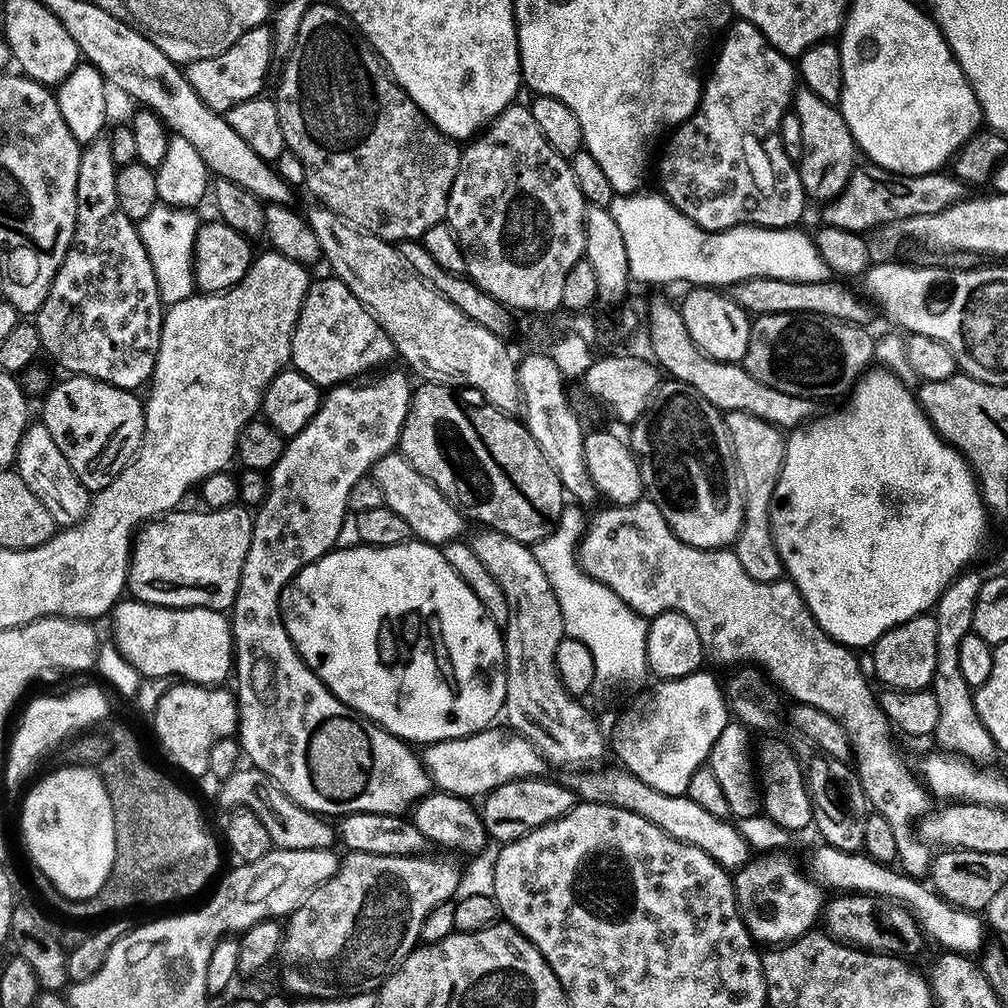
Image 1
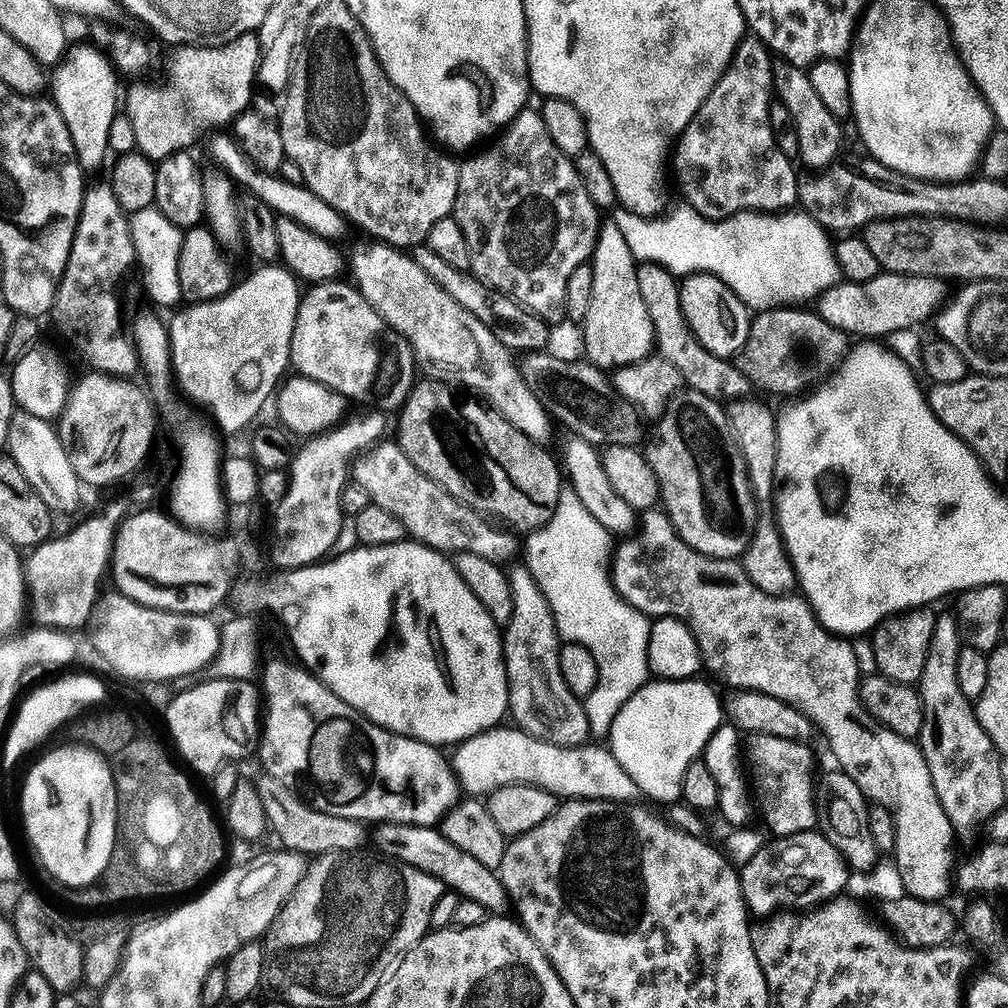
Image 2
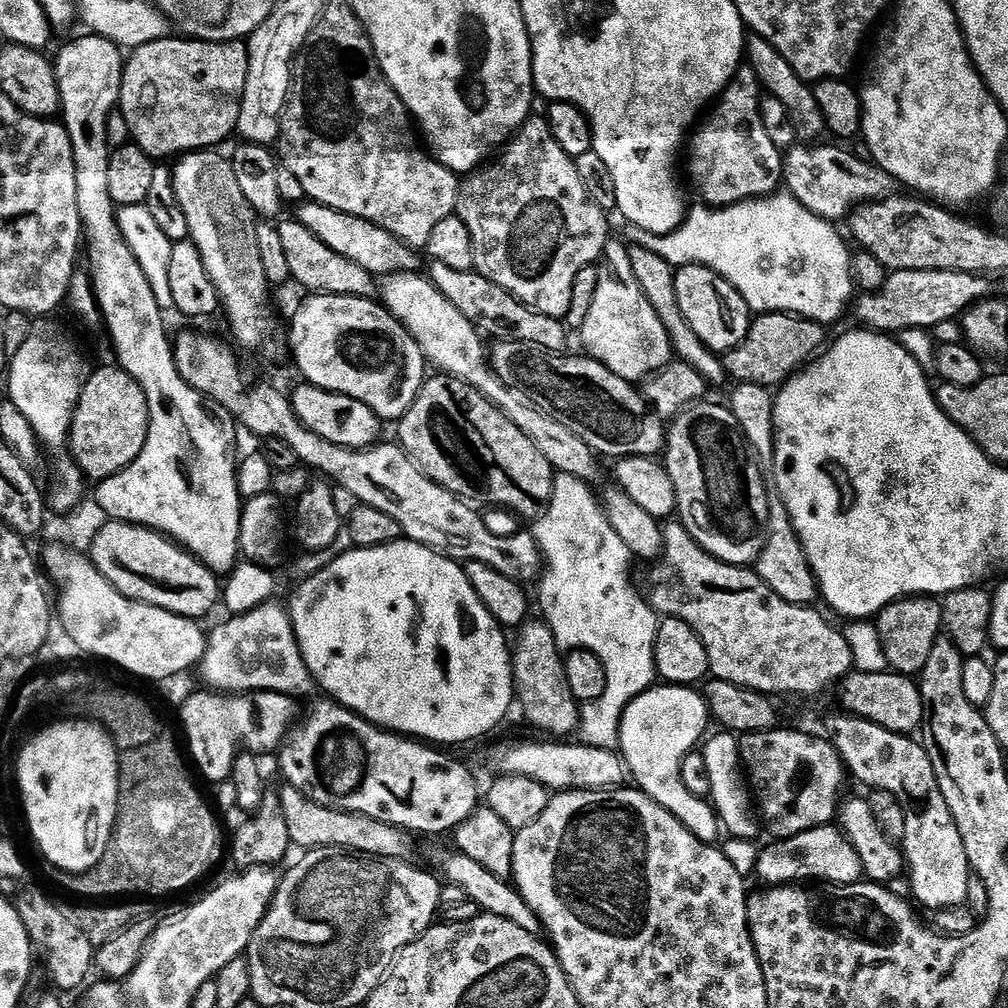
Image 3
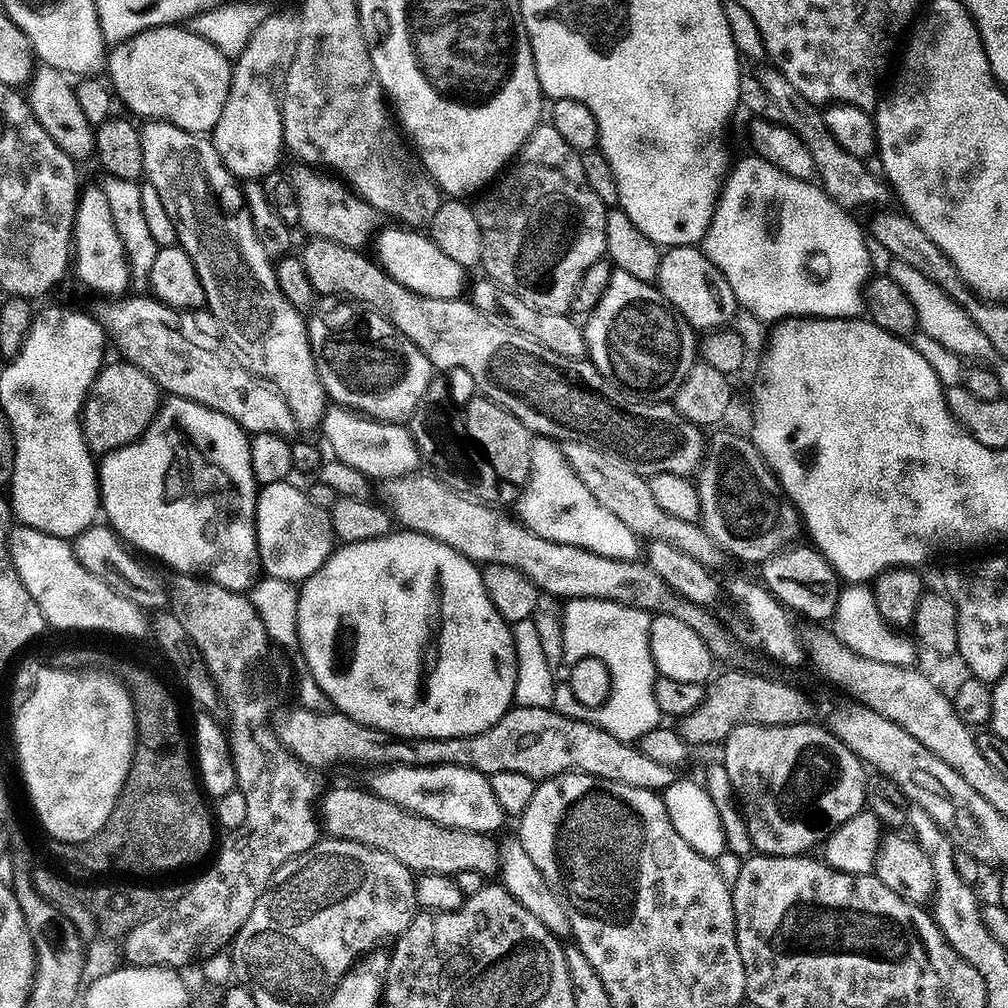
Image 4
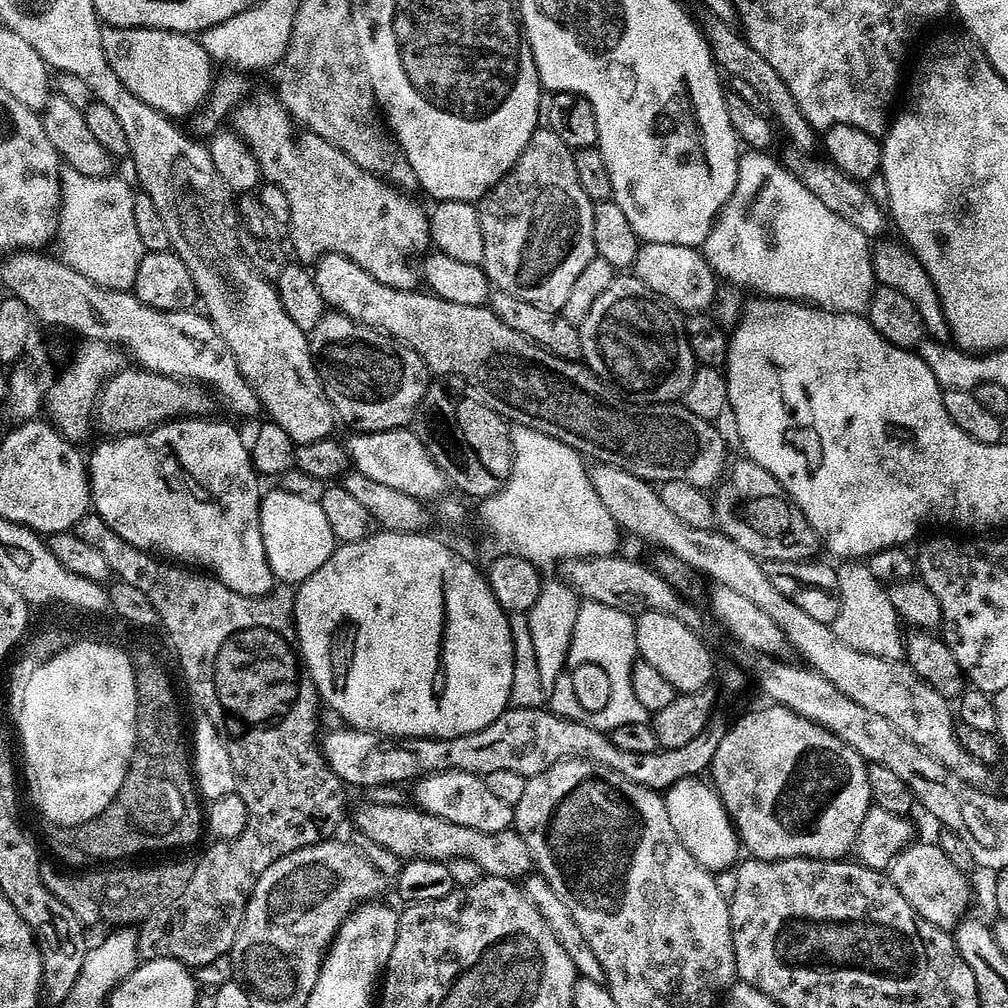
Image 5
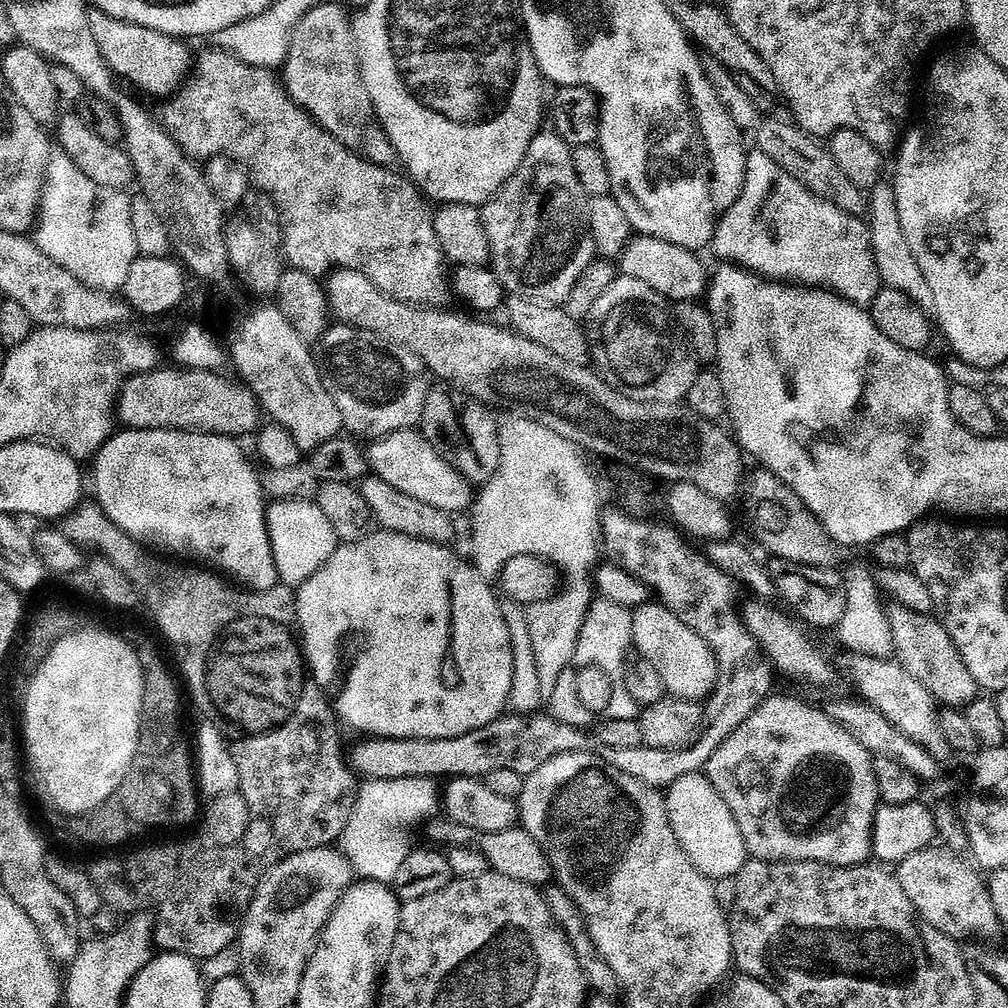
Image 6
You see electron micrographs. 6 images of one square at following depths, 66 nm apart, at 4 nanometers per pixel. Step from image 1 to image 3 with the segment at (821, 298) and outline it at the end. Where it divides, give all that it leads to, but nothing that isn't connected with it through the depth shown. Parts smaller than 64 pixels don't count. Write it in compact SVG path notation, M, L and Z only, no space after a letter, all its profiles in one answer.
M904 270L891 271L886 279L881 283L878 292L870 292L861 296L855 301L856 316L862 320L865 327L873 331L879 331L885 334L896 334L901 330L908 328L929 329L935 327L939 321L951 321L960 315L963 315L972 305L985 299L993 299L996 293L996 286L991 281L991 277L984 274L964 273L962 271L918 271Z

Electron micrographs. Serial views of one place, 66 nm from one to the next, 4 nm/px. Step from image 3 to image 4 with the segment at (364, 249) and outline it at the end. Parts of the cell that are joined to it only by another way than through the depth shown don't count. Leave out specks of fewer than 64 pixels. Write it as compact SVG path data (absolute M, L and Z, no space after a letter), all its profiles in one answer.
M392 226L385 227L375 239L375 259L392 280L416 296L434 300L456 301L463 299L467 293L470 279L465 268L455 255L444 252L437 243L419 231Z

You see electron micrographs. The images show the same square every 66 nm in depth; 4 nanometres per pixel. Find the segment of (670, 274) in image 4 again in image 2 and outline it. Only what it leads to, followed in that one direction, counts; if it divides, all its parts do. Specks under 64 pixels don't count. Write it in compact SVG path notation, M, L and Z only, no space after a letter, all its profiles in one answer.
M697 272L680 284L680 294L685 320L701 346L714 356L739 357L750 338L753 317L748 305L736 297L734 290L730 290L730 286L716 276Z

